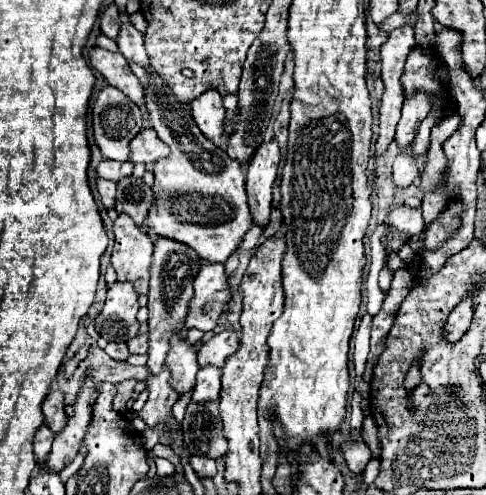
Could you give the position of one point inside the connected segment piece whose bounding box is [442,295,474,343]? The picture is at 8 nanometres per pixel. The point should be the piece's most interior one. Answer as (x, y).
(458, 321)

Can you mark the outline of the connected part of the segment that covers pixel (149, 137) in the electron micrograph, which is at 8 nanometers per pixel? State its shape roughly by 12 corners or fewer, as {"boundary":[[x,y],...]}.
{"boundary":[[142,129],[130,143],[130,161],[154,163],[168,145],[154,129]]}

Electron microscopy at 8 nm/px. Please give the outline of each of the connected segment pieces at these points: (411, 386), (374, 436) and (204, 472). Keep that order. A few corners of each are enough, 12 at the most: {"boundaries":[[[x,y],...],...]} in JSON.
{"boundaries":[[[418,361],[410,367],[404,379],[406,395],[420,385],[422,373]],[[366,417],[364,429],[366,445],[372,455],[380,459],[378,425]],[[190,457],[190,465],[200,479],[212,479],[216,461]]]}

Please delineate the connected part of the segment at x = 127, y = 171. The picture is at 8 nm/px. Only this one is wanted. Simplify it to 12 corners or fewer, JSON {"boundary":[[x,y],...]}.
{"boundary":[[104,159],[98,177],[120,181],[132,175],[134,163]]}

